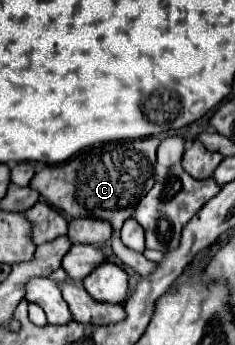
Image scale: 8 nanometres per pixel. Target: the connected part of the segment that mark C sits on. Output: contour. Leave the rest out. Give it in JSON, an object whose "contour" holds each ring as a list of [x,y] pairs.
{"contour":[[[148,137],[90,147],[62,165],[44,167],[38,171],[32,177],[30,187],[36,189],[52,207],[64,211],[70,217],[96,215],[98,219],[110,221],[114,231],[120,231],[122,223],[132,217],[138,199],[144,195],[146,181],[154,175],[154,163],[148,159],[148,153],[156,153],[158,145],[158,137]]]}

